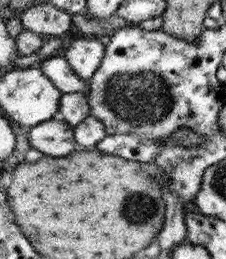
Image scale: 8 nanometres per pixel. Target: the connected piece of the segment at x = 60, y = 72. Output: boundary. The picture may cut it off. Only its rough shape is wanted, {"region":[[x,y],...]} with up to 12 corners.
{"region":[[61,52],[37,64],[63,94],[91,92]]}

